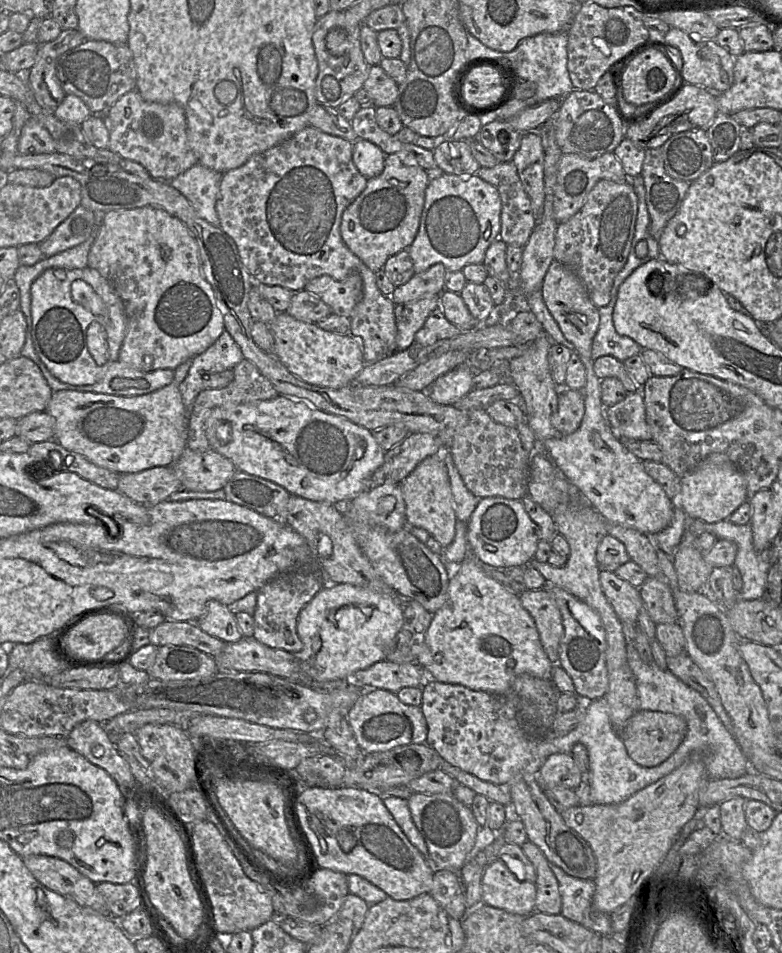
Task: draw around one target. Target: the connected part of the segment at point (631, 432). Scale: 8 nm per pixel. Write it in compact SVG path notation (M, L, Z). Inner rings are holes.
M640 389L628 393L622 401L605 407L605 414L617 438L652 440L646 420L644 397Z

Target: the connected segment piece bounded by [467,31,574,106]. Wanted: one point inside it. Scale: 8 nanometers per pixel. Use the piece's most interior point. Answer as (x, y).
(542, 58)

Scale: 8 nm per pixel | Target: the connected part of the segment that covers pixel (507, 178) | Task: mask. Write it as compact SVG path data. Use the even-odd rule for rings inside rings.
M499 162L492 168L480 167L477 175L499 191L501 198L499 239L507 245L524 247L537 221L516 166L512 162Z

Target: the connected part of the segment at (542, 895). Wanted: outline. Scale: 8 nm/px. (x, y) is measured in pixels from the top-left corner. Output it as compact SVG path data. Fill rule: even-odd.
M529 840L521 845L521 849L536 871L535 910L552 915L560 914L561 896L558 881L549 866L549 861L540 848Z

